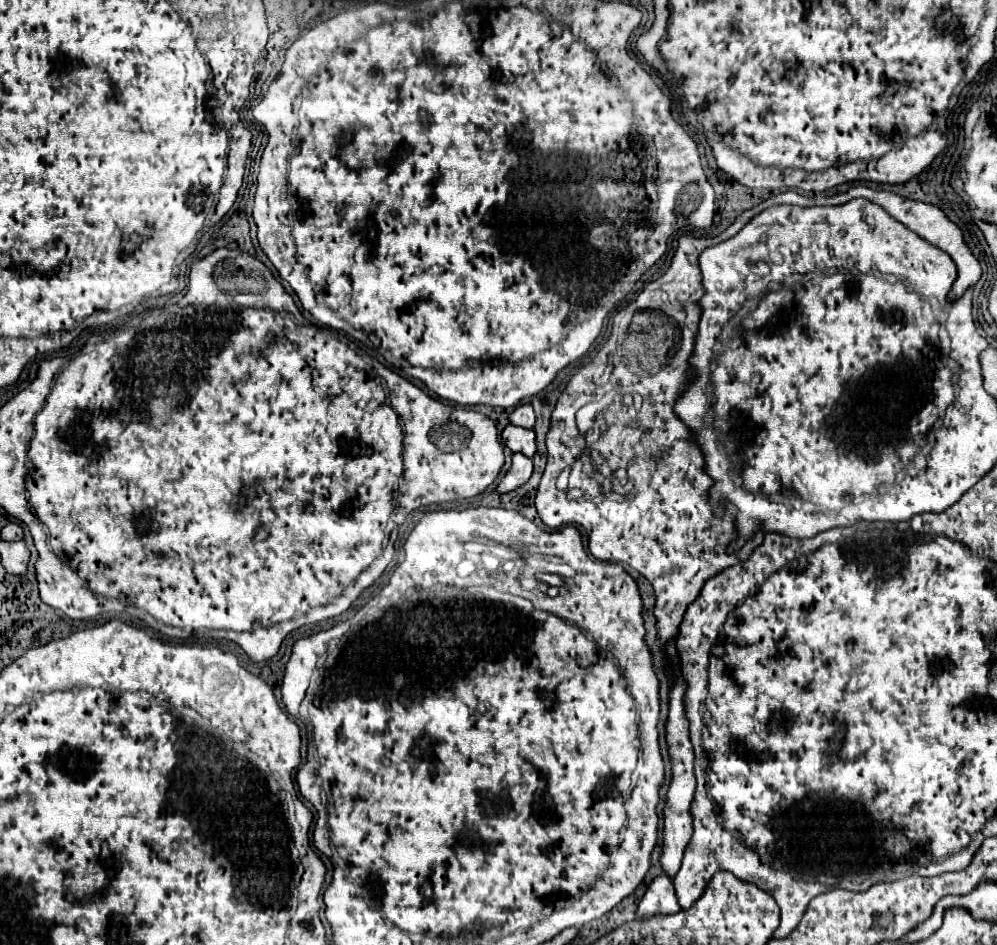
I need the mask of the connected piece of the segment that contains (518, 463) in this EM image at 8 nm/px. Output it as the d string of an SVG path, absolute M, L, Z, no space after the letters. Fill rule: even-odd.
M514 453L512 467L510 467L510 471L506 473L506 477L500 481L500 485L496 489L500 493L510 493L516 487L524 485L530 477L532 477L532 459L524 457L522 453Z

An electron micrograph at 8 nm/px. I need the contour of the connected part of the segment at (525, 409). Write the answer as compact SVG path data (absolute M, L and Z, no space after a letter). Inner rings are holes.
M524 403L524 405L518 405L512 415L510 415L510 423L512 425L518 425L518 427L526 427L526 429L532 429L534 427L534 411L532 411L532 405L530 403Z

